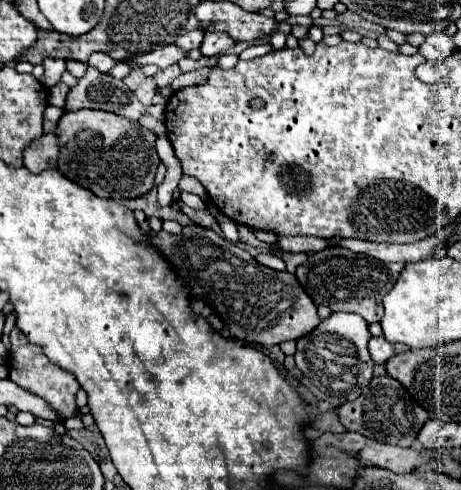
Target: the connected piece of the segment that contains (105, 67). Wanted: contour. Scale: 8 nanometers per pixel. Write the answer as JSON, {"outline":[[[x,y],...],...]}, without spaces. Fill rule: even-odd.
{"outline":[[[96,52],[96,54],[92,54],[90,56],[90,60],[88,60],[92,66],[96,66],[96,68],[100,68],[102,72],[110,72],[118,62],[116,60],[112,60],[108,54],[104,54],[104,52]]]}

